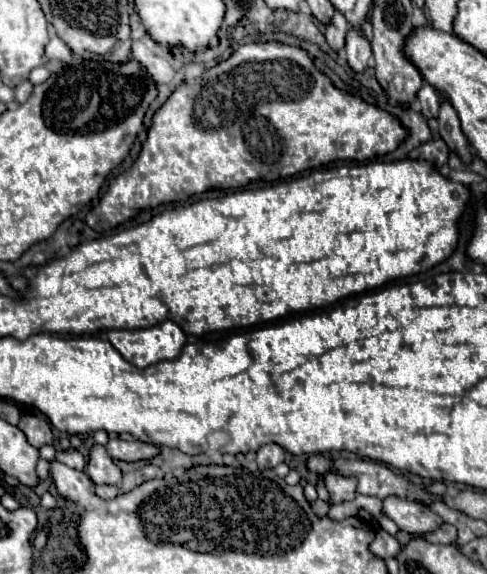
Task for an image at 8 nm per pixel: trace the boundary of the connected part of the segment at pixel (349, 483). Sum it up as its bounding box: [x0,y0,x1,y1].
[324,471,356,503]

